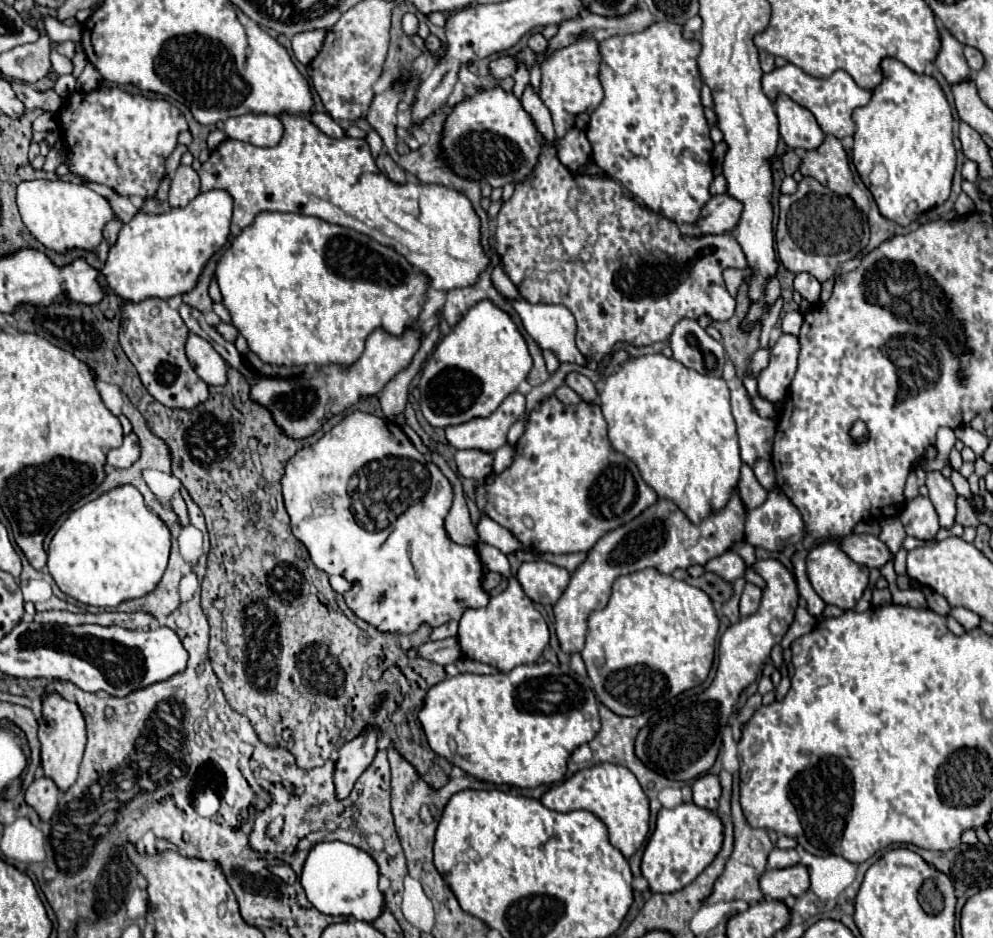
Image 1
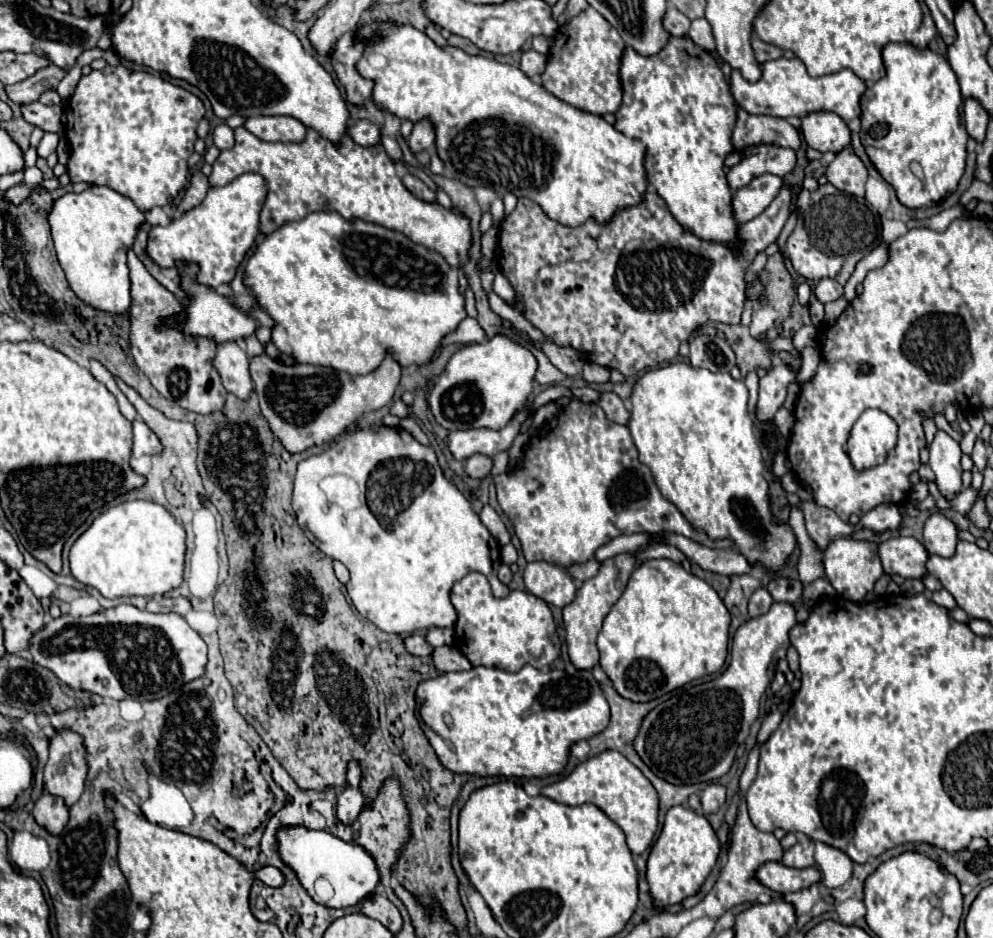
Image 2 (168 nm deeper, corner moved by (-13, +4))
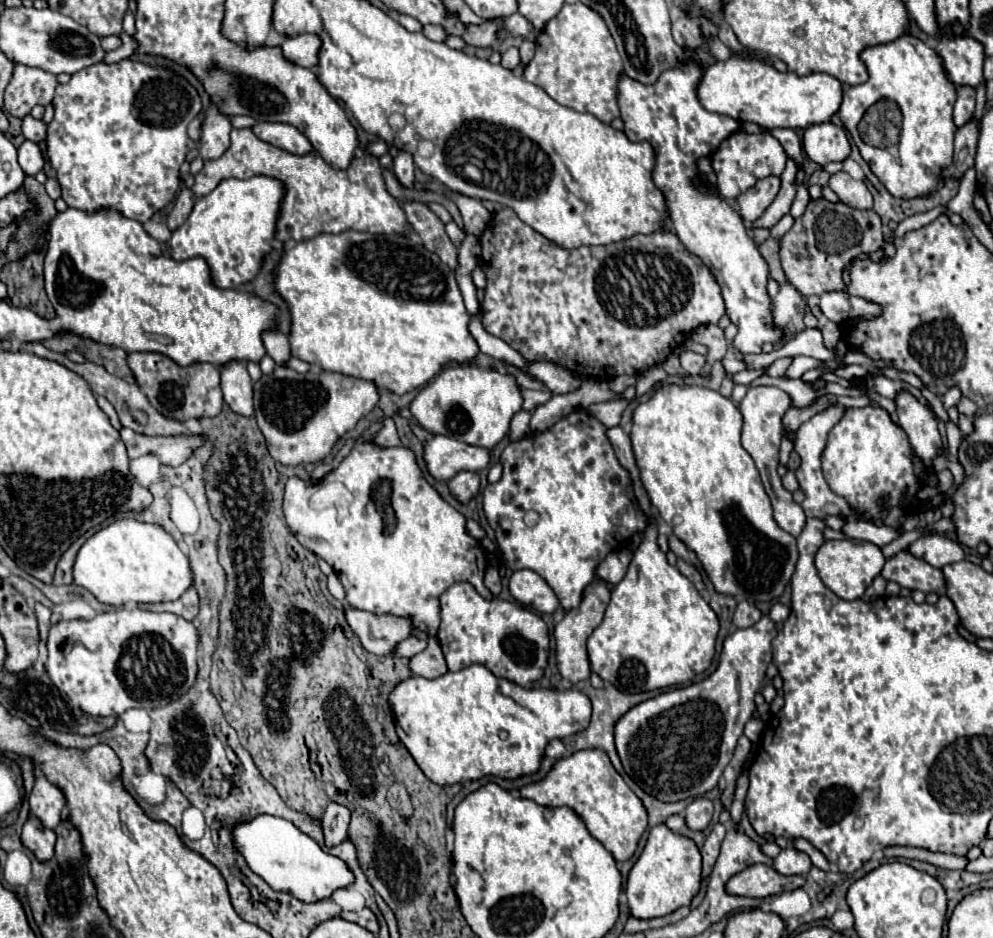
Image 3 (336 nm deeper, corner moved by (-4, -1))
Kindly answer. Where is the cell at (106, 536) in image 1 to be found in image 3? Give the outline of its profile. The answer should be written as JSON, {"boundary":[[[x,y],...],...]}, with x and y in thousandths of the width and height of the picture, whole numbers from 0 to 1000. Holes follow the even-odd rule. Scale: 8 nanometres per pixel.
{"boundary":[[[130,551],[100,564],[82,581],[74,600],[74,622],[92,630],[102,643],[118,647],[126,643],[176,641],[192,626],[194,615],[188,592],[162,560]]]}

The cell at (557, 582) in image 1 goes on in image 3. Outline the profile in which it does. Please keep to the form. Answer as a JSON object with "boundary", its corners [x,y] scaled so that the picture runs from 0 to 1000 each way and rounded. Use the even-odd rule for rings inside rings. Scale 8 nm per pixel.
{"boundary":[[[535,607],[519,609],[513,619],[513,630],[523,643],[543,654],[559,654],[563,647],[563,639],[557,632],[557,628],[543,611]]]}

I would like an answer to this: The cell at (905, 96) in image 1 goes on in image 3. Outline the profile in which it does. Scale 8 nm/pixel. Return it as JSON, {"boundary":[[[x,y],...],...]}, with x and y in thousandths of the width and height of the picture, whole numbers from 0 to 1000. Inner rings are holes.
{"boundary":[[[907,37],[905,42],[891,48],[873,50],[867,57],[867,63],[873,69],[875,86],[851,95],[845,125],[853,135],[853,140],[857,142],[861,155],[865,157],[867,167],[873,172],[877,182],[883,187],[883,191],[891,197],[891,201],[899,210],[903,212],[936,210],[950,191],[948,189],[950,180],[954,180],[960,174],[960,146],[964,140],[960,131],[963,94],[954,84],[946,59],[936,48],[917,37]],[[885,106],[901,106],[903,112]],[[867,148],[875,155],[871,155]],[[901,157],[904,157],[904,167],[899,167],[893,161]]]}

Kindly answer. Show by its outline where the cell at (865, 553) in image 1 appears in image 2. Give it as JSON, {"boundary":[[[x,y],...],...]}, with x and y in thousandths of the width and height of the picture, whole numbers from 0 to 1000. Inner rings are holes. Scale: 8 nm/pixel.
{"boundary":[[[900,571],[886,580],[886,597],[892,612],[906,612],[908,616],[933,616],[935,586],[922,574]]]}

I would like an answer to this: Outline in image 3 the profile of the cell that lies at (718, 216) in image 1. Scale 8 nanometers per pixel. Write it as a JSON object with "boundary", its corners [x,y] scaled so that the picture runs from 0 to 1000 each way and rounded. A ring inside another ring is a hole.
{"boundary":[[[772,189],[772,191],[766,191],[760,199],[752,201],[748,208],[744,208],[742,219],[744,219],[746,233],[752,238],[758,238],[760,233],[764,233],[780,212],[784,204],[784,195],[787,195],[784,189]]]}

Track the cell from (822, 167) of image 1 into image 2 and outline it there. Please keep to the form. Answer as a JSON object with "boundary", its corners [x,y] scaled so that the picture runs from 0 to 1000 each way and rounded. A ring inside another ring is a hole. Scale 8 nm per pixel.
{"boundary":[[[854,158],[844,162],[842,171],[834,177],[832,190],[844,203],[850,203],[858,209],[870,209],[870,196],[874,190],[872,177],[862,164],[856,164]]]}

